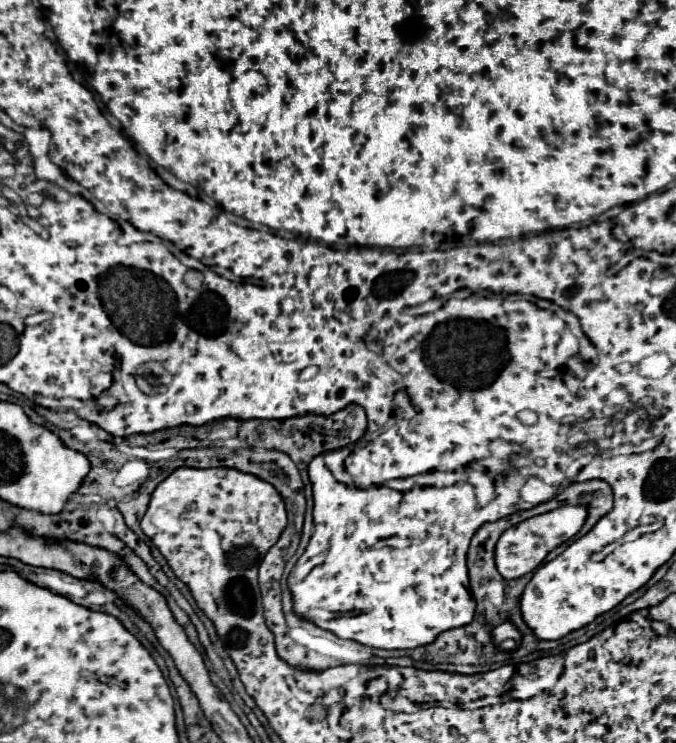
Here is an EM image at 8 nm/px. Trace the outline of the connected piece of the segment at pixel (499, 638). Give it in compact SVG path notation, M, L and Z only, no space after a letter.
M502 623L494 629L494 643L496 645L502 645L502 641L506 641L506 639L514 639L516 643L520 643L520 637L522 635L518 633L518 629L512 623Z

